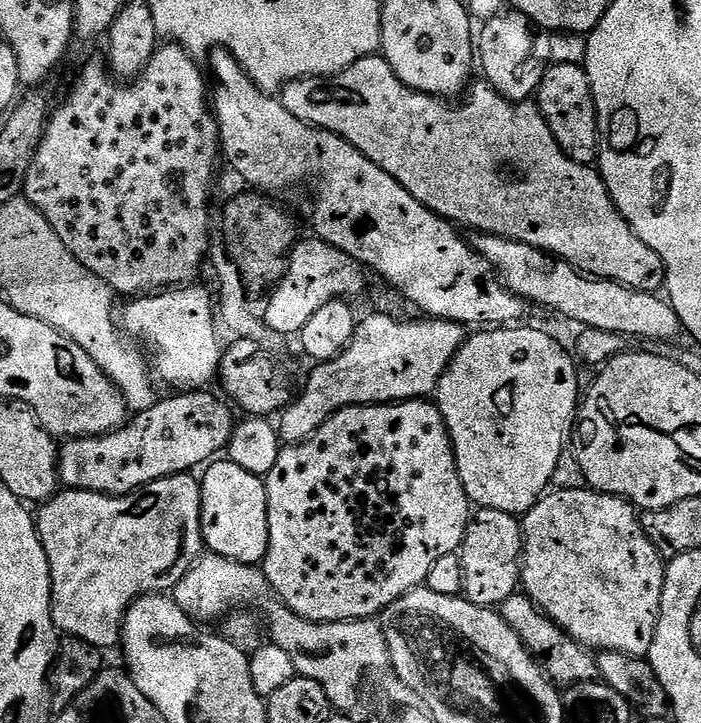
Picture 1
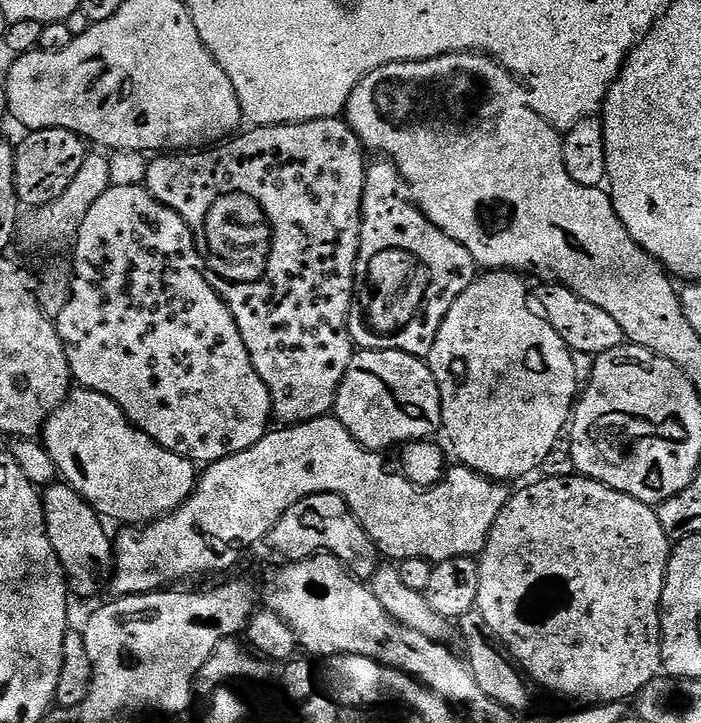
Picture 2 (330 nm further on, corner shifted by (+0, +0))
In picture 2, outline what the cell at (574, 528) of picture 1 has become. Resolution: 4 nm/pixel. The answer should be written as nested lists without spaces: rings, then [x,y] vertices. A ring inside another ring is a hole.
[[[571,475],[552,476],[549,480],[528,484],[521,492],[513,491],[509,495],[502,514],[498,514],[492,533],[488,536],[488,545],[478,560],[480,565],[478,612],[484,615],[485,622],[504,639],[505,646],[512,651],[511,659],[541,689],[549,688],[550,691],[557,692],[568,700],[580,700],[576,702],[584,706],[628,702],[631,696],[632,699],[639,697],[641,690],[657,679],[662,672],[660,613],[664,599],[664,579],[668,577],[670,537],[662,526],[659,511],[653,505],[643,504],[638,498],[614,490],[608,484],[591,480],[588,476]]]

